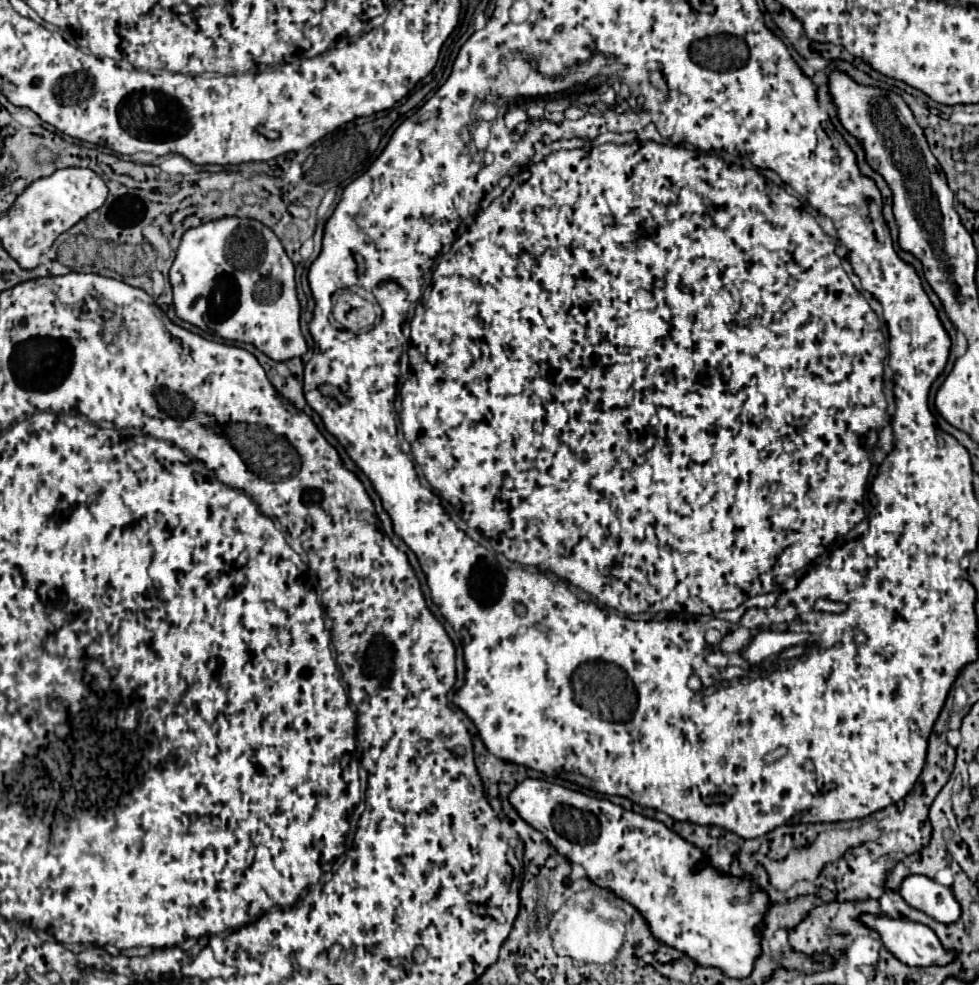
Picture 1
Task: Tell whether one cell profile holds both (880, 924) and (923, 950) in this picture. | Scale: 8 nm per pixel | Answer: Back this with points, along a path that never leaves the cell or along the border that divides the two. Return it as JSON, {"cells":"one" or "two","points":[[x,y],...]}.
{"cells":"one","points":[[911,937],[921,950]]}

